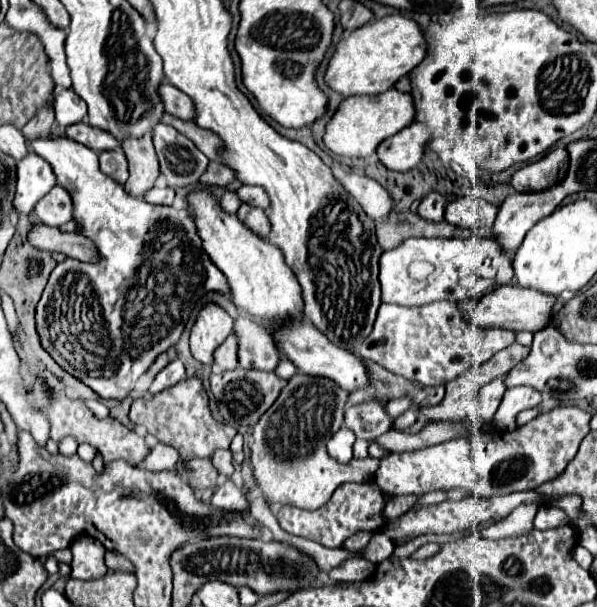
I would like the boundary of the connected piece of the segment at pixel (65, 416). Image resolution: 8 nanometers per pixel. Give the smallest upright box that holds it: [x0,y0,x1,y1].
[43,395,149,465]

